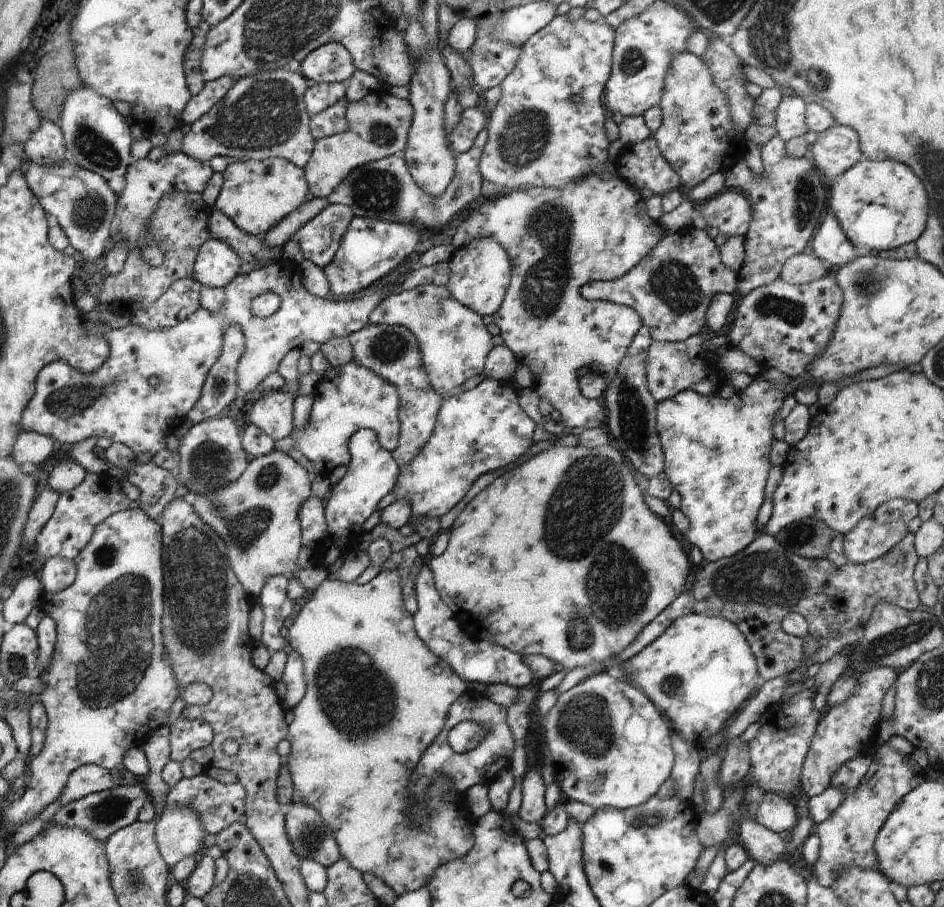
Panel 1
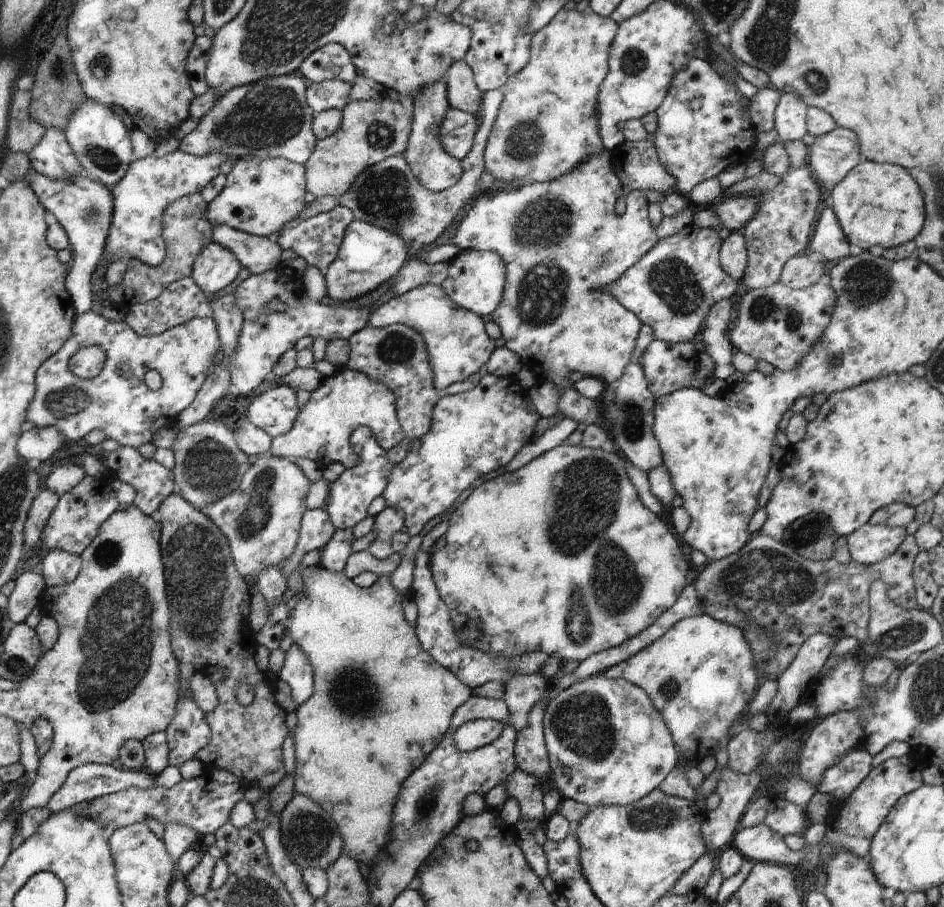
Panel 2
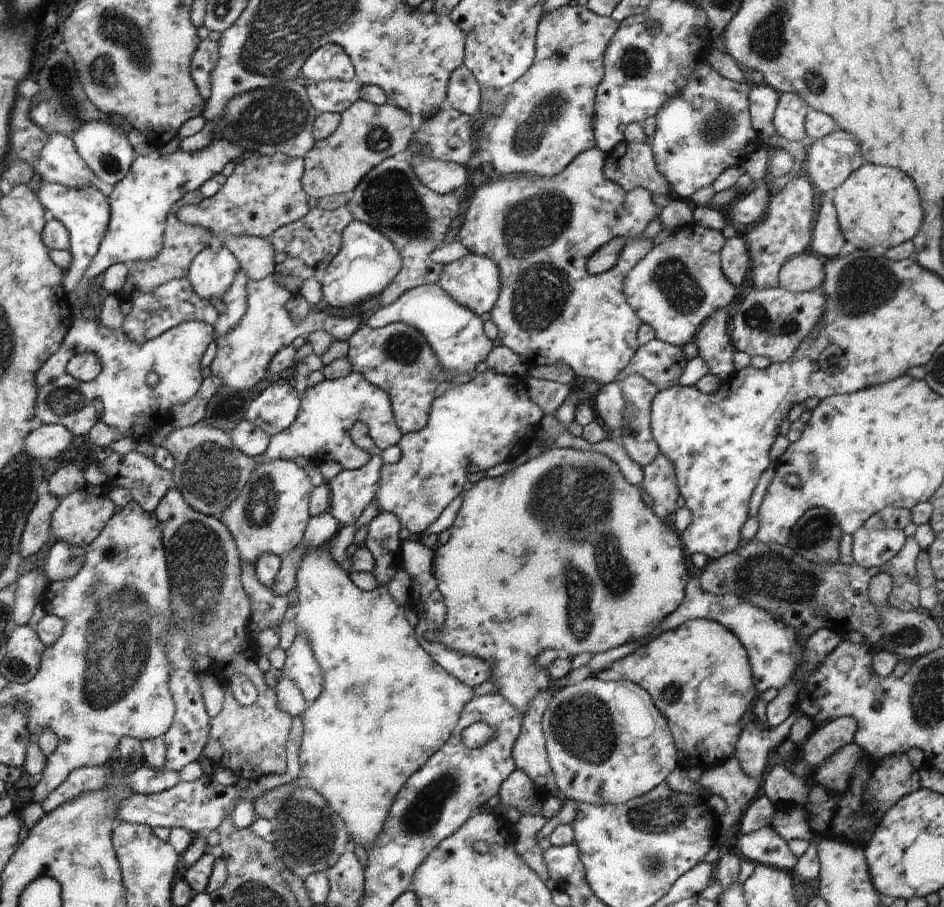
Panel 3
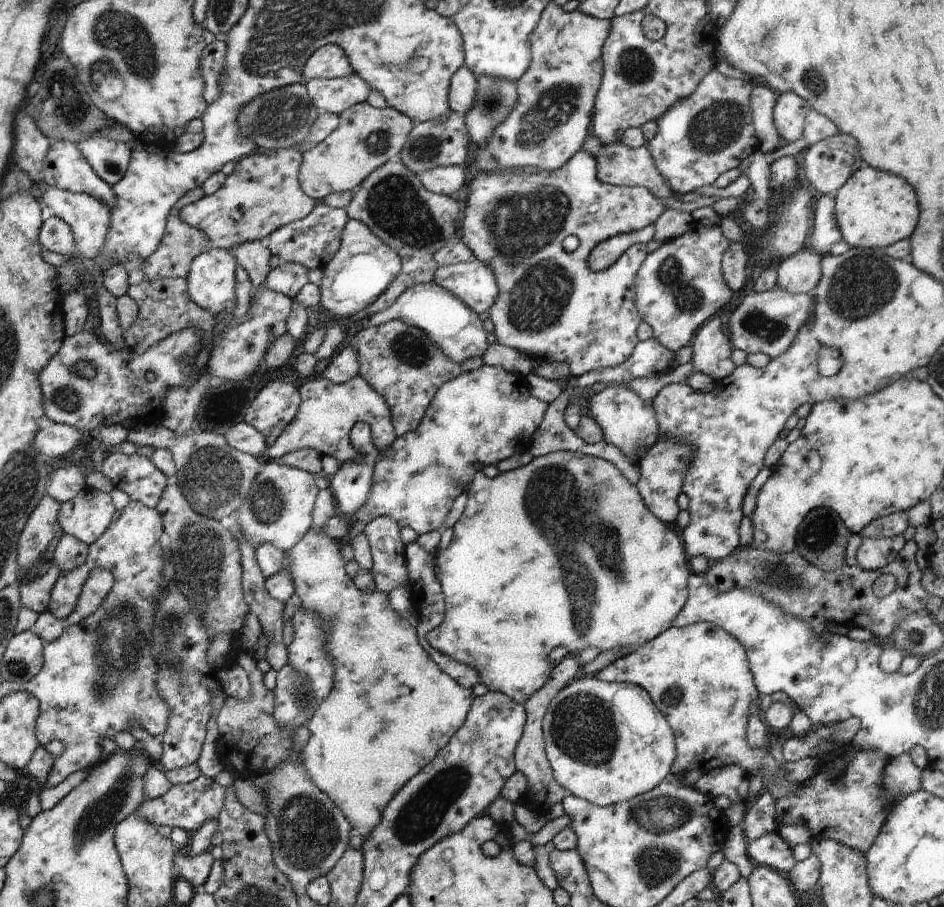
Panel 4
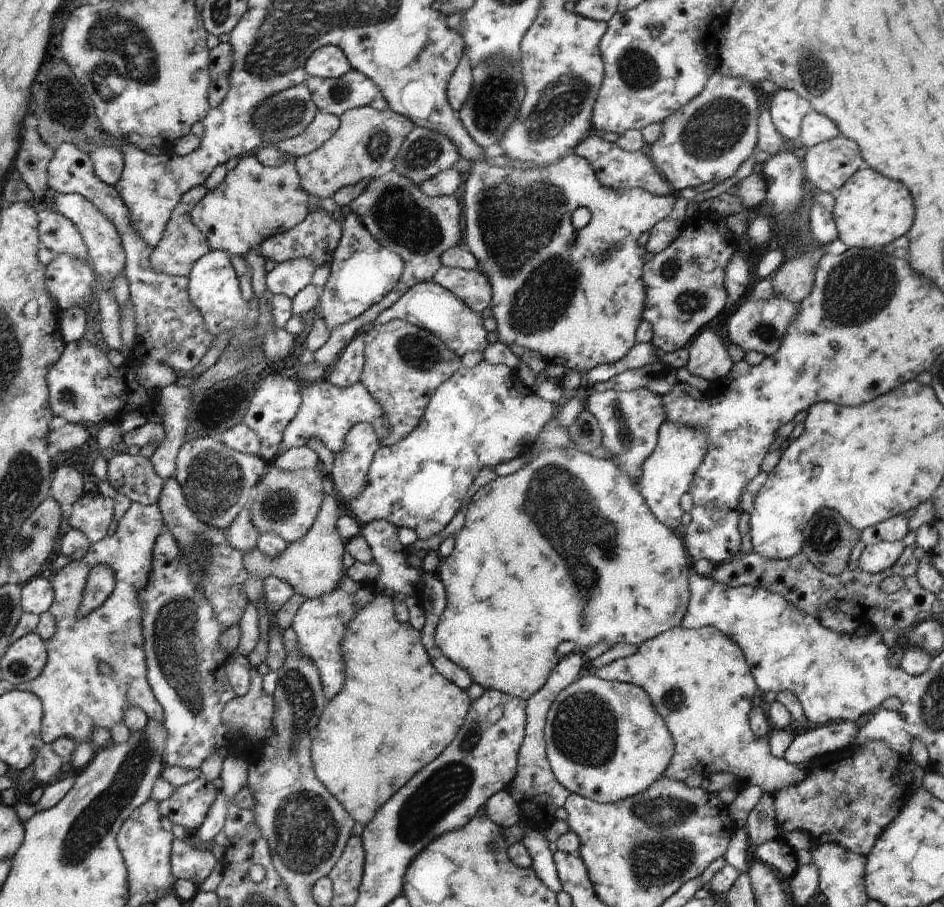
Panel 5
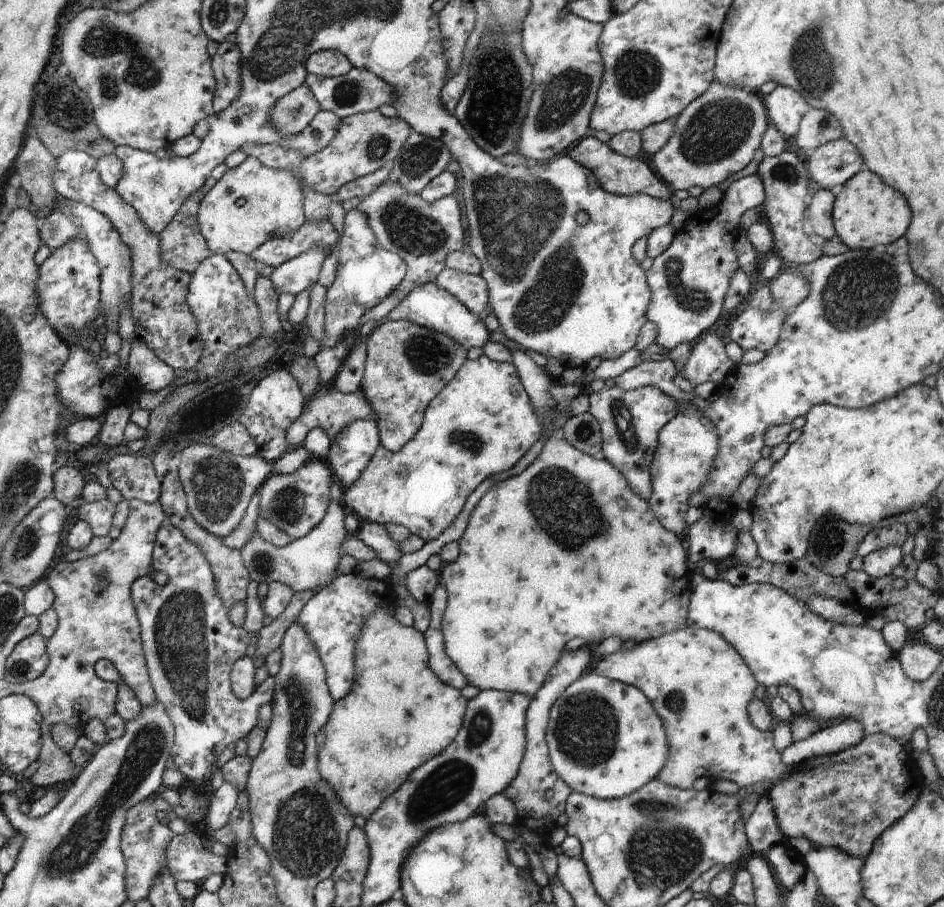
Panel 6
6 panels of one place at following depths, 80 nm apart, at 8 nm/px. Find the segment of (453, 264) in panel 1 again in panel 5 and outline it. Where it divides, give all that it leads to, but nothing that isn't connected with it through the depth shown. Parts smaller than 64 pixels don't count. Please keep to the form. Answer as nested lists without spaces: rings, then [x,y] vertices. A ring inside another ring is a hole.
[[[442,265],[433,276],[433,281],[455,294],[478,314],[490,305],[492,296],[490,283],[478,270],[467,271]]]

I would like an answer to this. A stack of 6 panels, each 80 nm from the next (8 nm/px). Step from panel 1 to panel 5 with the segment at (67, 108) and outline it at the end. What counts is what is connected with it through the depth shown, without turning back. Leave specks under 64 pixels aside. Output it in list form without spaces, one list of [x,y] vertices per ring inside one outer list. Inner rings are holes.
[[[96,147],[90,152],[96,176],[113,187],[122,178],[124,168],[123,152],[119,147]]]

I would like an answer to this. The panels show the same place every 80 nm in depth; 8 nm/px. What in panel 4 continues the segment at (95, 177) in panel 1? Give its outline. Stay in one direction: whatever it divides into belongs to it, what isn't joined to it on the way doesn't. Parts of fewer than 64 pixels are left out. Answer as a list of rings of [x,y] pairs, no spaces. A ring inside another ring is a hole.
[[[56,187],[48,188],[41,200],[42,205],[50,206],[54,215],[71,226],[82,257],[94,260],[99,256],[111,229],[111,210],[108,207],[87,194],[63,191]]]

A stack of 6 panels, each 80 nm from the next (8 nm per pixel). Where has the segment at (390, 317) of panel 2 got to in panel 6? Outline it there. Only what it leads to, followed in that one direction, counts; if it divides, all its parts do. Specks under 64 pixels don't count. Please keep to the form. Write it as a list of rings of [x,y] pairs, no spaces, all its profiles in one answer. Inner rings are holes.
[[[426,283],[416,287],[407,294],[402,302],[385,318],[386,321],[405,320],[430,330],[448,335],[452,340],[459,342],[466,350],[482,348],[489,339],[488,329],[478,315],[470,312],[456,297],[447,290],[436,286],[436,283]]]

